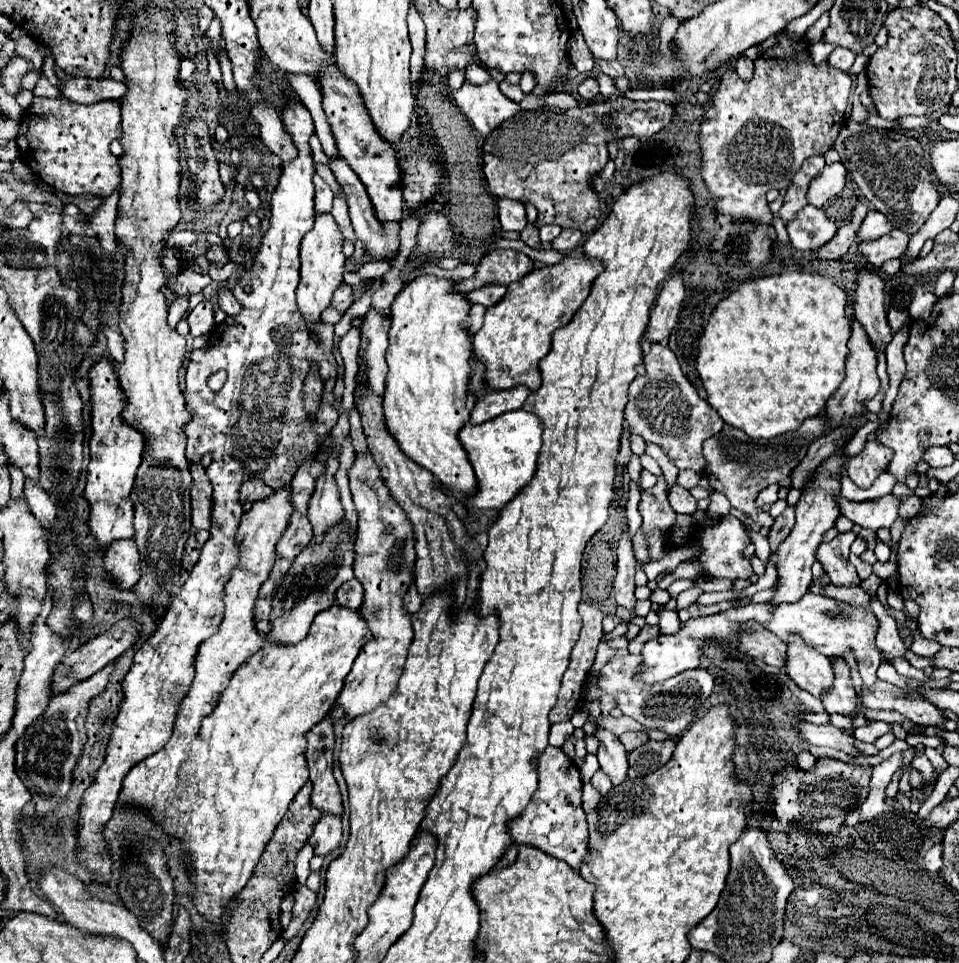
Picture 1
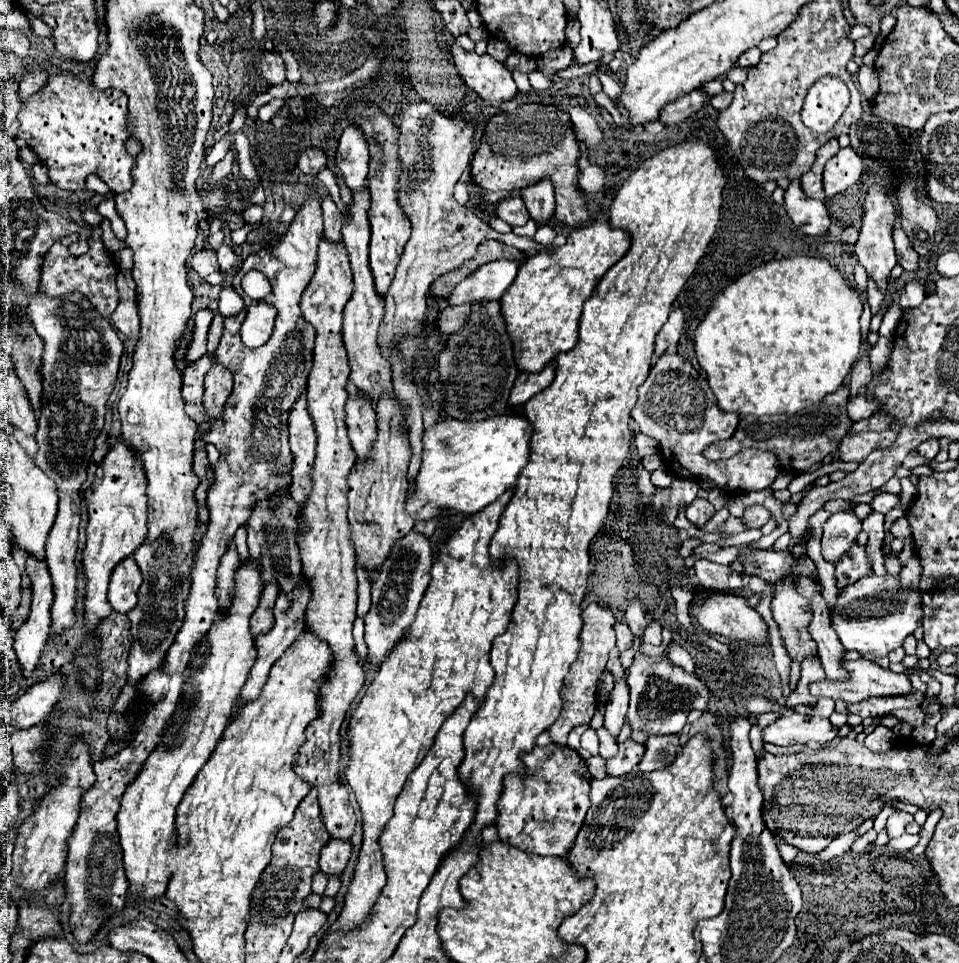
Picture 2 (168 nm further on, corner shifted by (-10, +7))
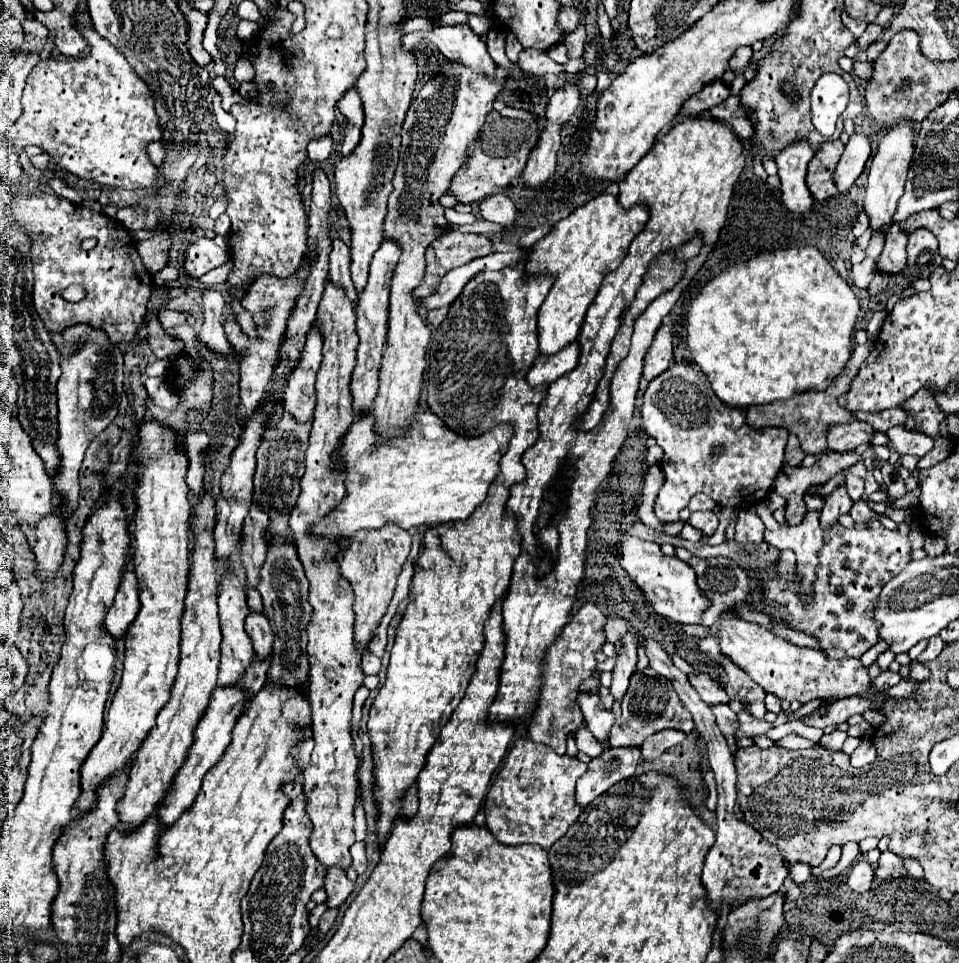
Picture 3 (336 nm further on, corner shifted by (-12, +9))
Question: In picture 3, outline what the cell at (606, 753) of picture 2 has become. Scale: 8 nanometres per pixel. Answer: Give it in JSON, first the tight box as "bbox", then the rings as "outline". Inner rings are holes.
{"bbox":[580,692,614,742],"outline":[[[588,692],[580,696],[580,710],[584,710],[584,720],[588,730],[594,734],[598,742],[604,742],[614,722],[614,714],[602,706],[600,696],[596,692]]]}

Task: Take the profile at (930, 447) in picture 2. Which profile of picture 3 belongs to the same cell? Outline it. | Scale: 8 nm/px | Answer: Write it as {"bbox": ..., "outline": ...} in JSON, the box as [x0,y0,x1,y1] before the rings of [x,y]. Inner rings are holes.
{"bbox":[886,426,934,456],"outline":[[[894,426],[886,432],[888,436],[888,444],[886,448],[898,452],[898,454],[916,454],[916,456],[924,456],[932,450],[934,442],[930,436],[926,434],[918,434],[918,432],[908,432],[902,426]]]}

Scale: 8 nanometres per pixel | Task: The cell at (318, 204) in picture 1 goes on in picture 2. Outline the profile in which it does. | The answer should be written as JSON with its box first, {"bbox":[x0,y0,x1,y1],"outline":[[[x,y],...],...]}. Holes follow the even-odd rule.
{"bbox":[321,192,342,242],"outline":[[[330,192],[322,194],[321,202],[322,212],[324,212],[324,232],[326,238],[336,242],[342,238],[342,214],[334,202],[334,198],[330,196]]]}

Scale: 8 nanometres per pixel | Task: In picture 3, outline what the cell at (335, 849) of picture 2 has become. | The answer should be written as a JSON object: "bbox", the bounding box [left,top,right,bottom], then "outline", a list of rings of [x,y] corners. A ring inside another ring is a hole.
{"bbox":[324,868,354,908],"outline":[[[330,868],[324,878],[324,890],[328,894],[326,908],[338,908],[348,894],[354,890],[354,884],[346,878],[346,872],[340,868]]]}

